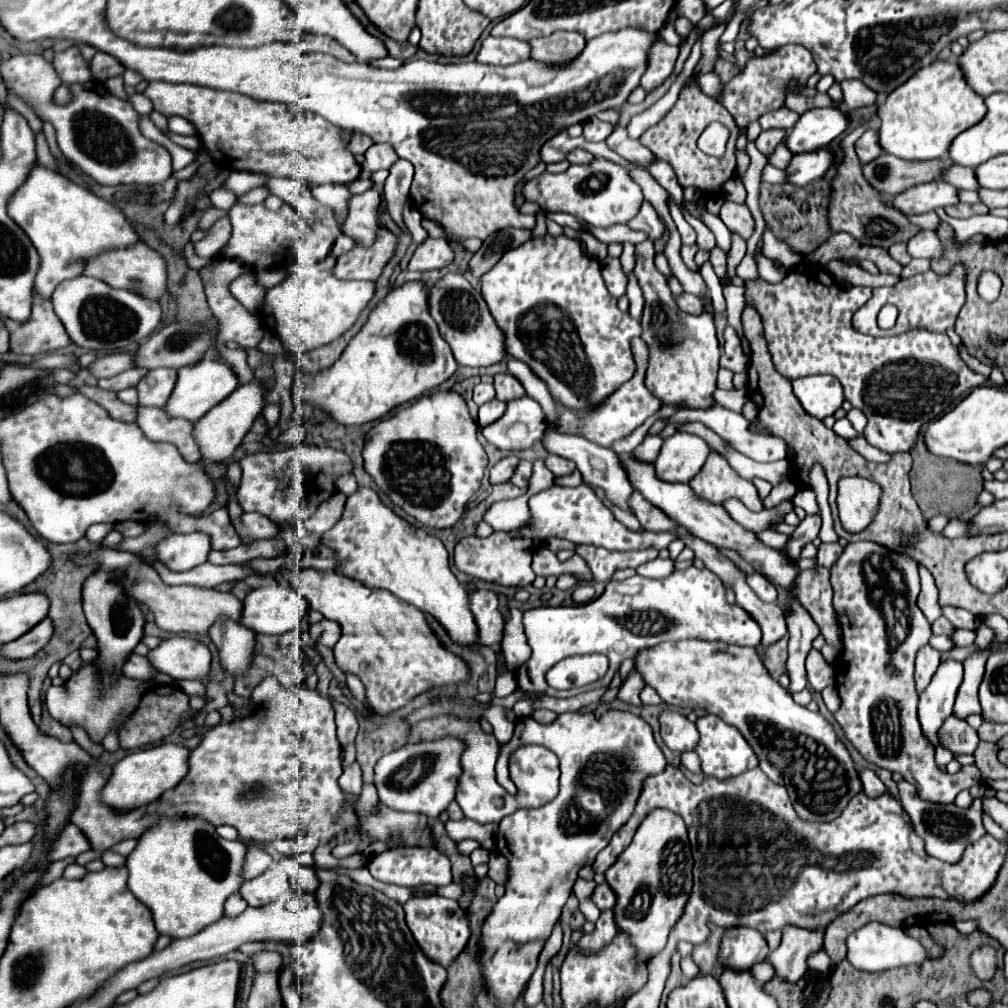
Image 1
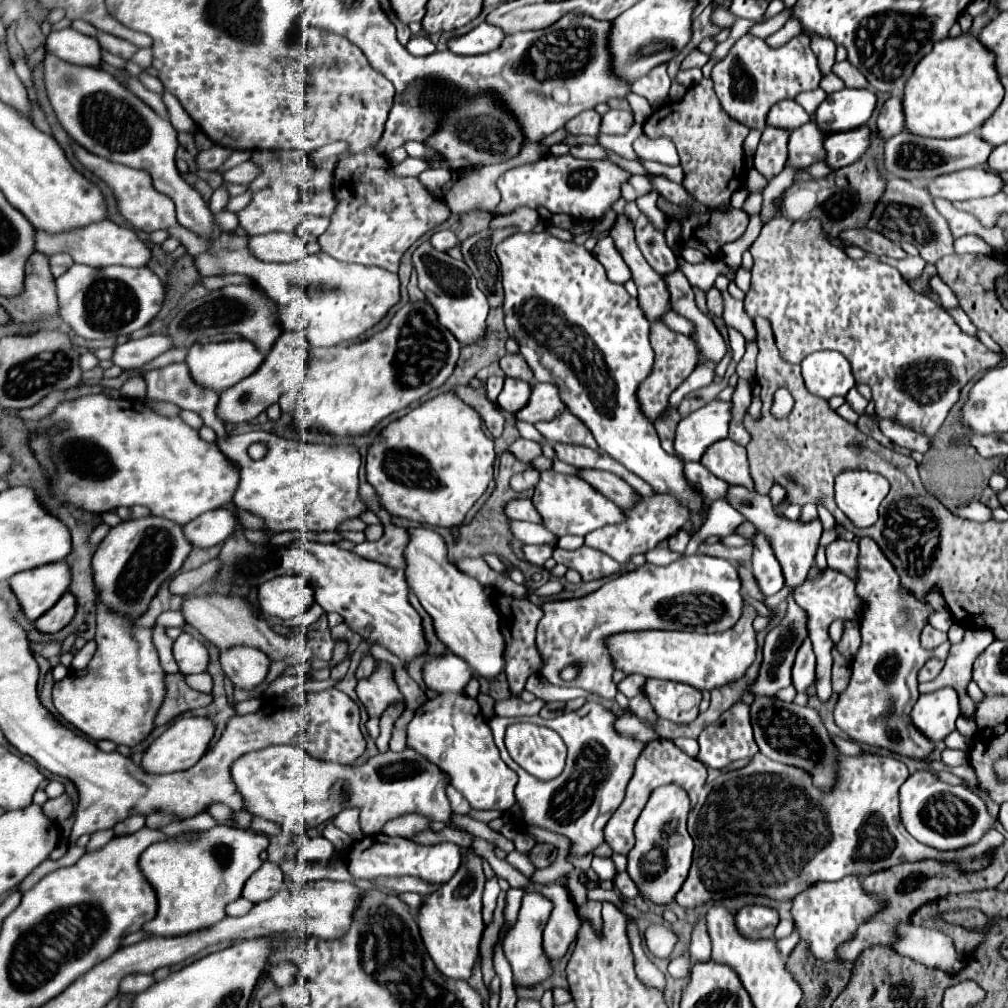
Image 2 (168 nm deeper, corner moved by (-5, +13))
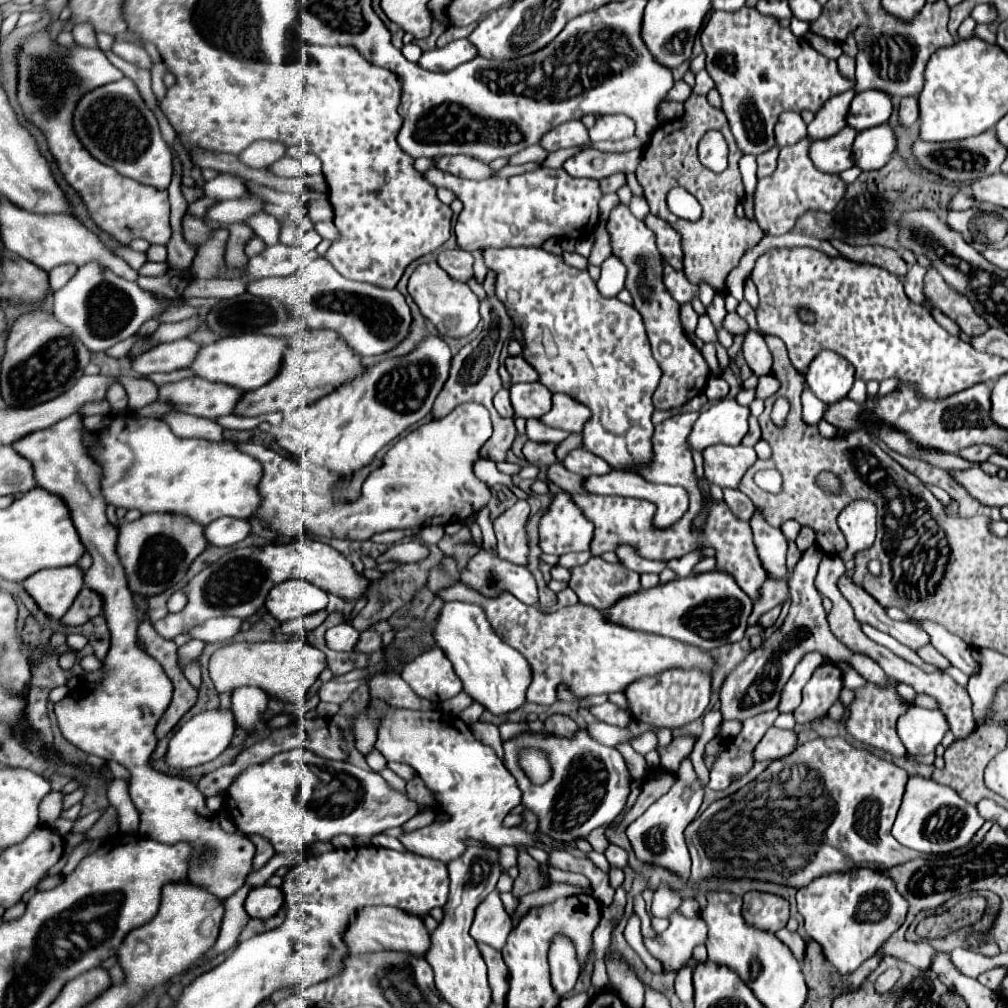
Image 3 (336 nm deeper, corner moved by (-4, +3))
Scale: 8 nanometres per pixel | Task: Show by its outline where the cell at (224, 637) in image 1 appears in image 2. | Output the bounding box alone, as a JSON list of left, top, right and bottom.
[221,647,269,691]

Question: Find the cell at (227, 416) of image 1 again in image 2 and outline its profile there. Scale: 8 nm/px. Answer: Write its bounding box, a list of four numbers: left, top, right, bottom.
[217,331,309,423]

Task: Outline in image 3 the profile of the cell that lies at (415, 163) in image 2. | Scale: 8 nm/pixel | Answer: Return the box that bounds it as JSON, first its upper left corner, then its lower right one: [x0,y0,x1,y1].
[422,167,602,281]

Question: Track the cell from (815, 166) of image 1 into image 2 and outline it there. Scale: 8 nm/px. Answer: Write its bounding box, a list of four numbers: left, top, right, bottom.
[825,125,873,169]

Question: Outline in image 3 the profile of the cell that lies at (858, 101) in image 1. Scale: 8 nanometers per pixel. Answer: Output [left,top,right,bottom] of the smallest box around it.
[838,55,856,83]

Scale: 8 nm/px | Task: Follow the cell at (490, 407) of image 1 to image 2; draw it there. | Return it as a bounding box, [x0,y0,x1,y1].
[497,377,533,413]

